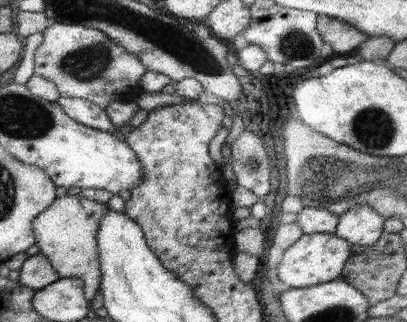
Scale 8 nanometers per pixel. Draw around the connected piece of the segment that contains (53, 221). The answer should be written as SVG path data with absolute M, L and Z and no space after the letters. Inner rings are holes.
M81 195L55 197L43 212L31 222L38 252L47 257L49 265L57 271L59 278L79 278L84 284L84 298L90 302L99 288L101 271L97 259L96 235L101 216L107 212L107 204L88 200Z

